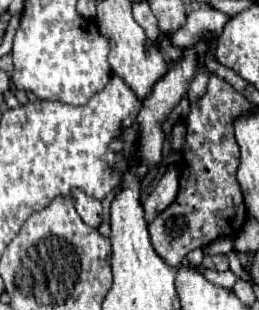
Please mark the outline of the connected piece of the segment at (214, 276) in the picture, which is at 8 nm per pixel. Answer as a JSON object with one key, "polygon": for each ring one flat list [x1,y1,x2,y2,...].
{"polygon":[[204,269,204,275,206,278,214,283,215,285,220,285,220,287,226,287,226,289,232,289,234,285,236,285,236,281,238,281,238,277,232,273,232,271,224,271,224,273,218,273,218,271,206,271]]}

